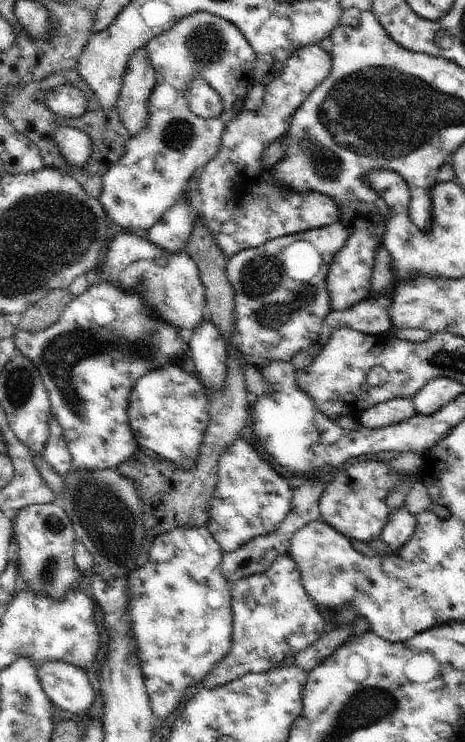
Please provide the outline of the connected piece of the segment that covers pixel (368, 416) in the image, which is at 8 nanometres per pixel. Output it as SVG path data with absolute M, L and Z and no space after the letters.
M399 397L374 404L371 408L360 412L358 422L370 429L378 429L407 420L414 414L416 410L413 400Z

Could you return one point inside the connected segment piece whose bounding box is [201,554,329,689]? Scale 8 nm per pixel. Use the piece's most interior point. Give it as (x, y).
(273, 618)

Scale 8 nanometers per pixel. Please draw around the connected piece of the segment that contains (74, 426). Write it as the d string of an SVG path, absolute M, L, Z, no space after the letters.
M105 281L93 285L84 294L72 300L58 322L47 330L28 333L17 328L17 353L28 357L39 371L49 395L51 417L62 428L74 470L115 470L139 450L127 416L132 390L136 382L151 371L170 365L173 359L186 360L189 357L187 338L188 334L160 317L155 317L155 314L145 307L145 300L140 291L126 291Z

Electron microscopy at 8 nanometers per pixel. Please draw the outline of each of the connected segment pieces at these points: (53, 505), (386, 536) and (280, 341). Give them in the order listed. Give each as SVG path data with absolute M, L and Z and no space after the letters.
M57 501L31 505L12 514L14 540L19 546L19 582L52 599L63 599L66 590L77 588L79 569L74 563L75 531L66 510Z
M405 507L392 510L379 537L390 549L390 556L398 555L412 537L415 527L416 518Z
M340 223L307 232L277 237L261 246L251 247L228 259L227 278L234 292L235 330L239 352L248 365L259 368L279 359L291 361L295 354L316 344L326 316L331 312L327 273L334 256L344 249L350 232Z

